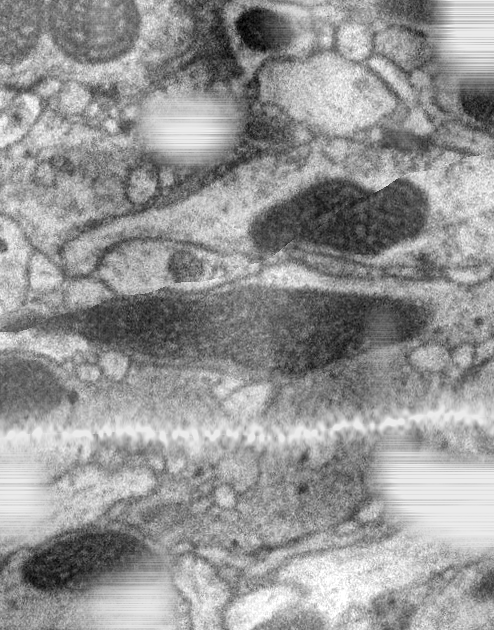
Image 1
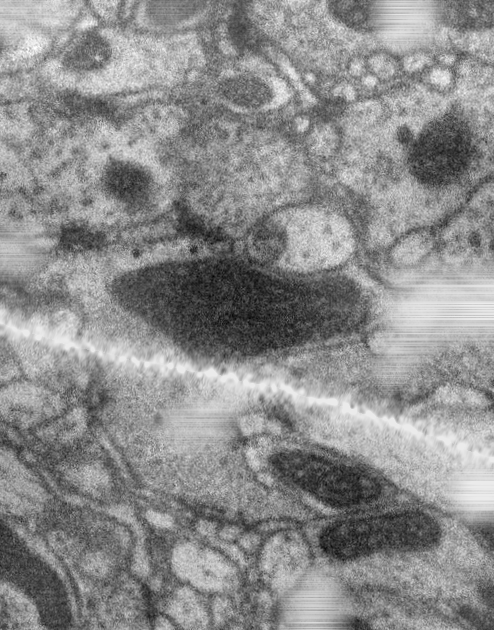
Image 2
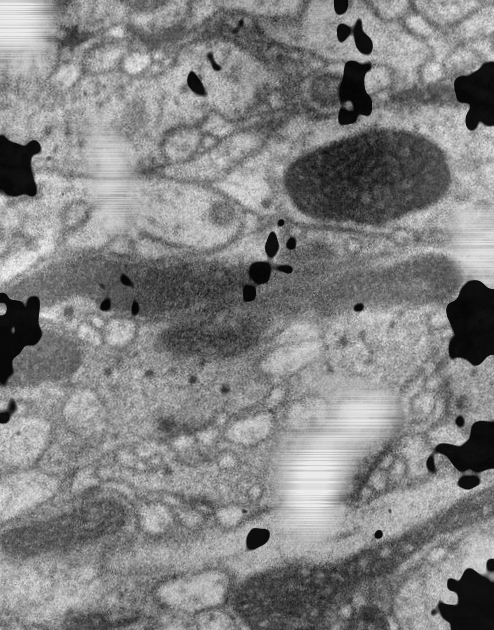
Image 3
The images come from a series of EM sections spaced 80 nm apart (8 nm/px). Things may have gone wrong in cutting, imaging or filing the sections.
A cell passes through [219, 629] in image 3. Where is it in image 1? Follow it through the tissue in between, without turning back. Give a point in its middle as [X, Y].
[197, 581]

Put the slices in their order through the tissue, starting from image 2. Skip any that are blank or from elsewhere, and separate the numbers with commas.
2, 1, 3

